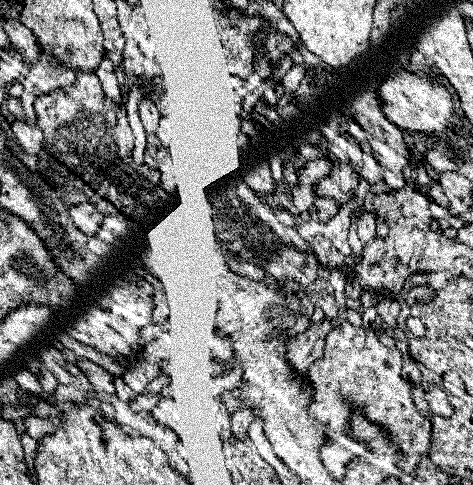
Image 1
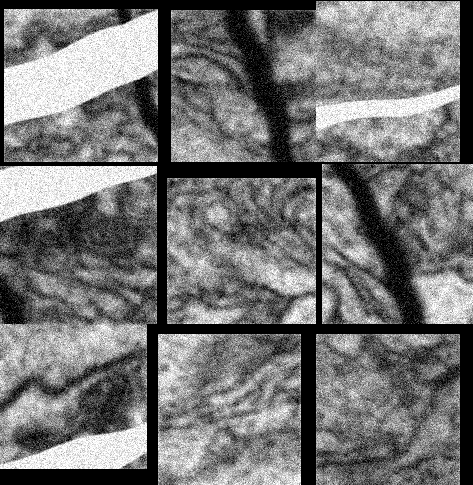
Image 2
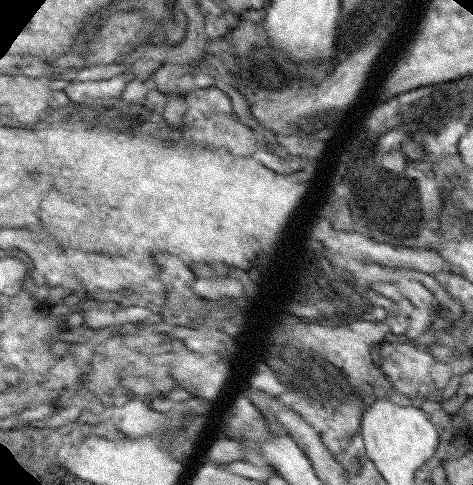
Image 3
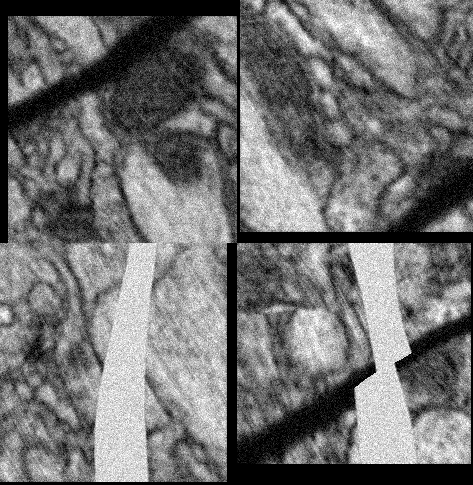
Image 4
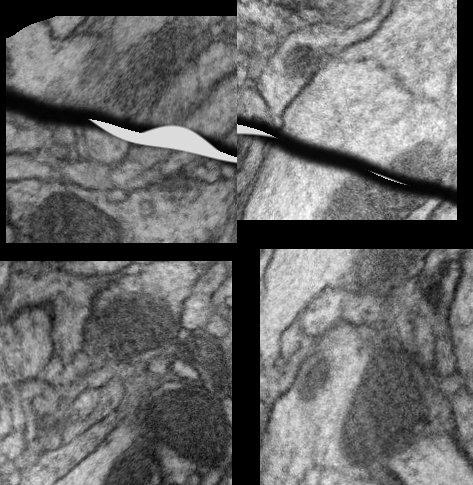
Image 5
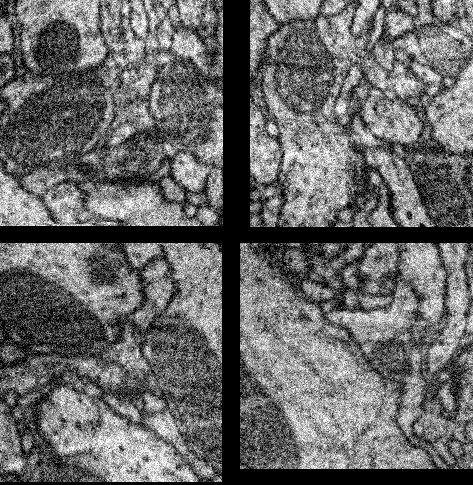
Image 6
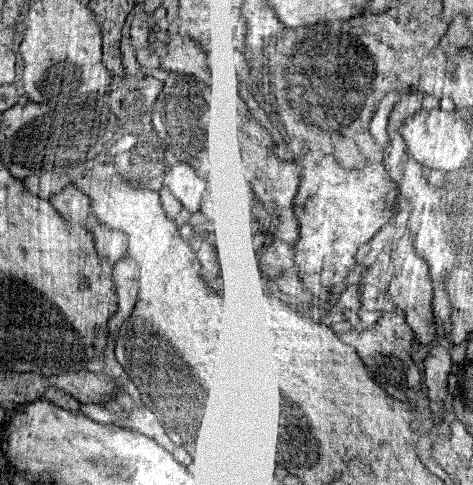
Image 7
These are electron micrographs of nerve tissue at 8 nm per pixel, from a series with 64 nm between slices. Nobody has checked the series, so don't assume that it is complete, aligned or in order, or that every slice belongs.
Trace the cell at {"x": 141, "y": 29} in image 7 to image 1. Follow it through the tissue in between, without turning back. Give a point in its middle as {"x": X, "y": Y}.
{"x": 149, "y": 114}

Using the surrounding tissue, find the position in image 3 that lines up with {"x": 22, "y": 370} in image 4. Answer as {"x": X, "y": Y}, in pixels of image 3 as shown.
{"x": 53, "y": 328}

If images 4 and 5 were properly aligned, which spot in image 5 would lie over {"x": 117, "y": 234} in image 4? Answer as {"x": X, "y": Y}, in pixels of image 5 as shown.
{"x": 46, "y": 472}

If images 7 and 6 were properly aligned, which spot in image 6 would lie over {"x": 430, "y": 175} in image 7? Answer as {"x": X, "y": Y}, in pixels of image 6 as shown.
{"x": 389, "y": 148}

